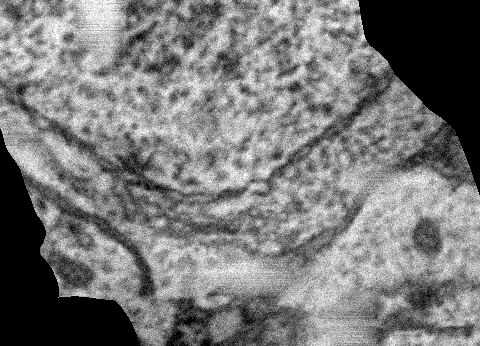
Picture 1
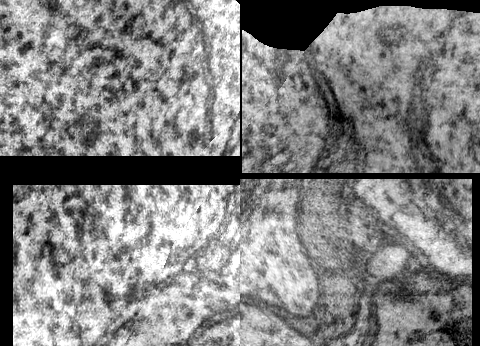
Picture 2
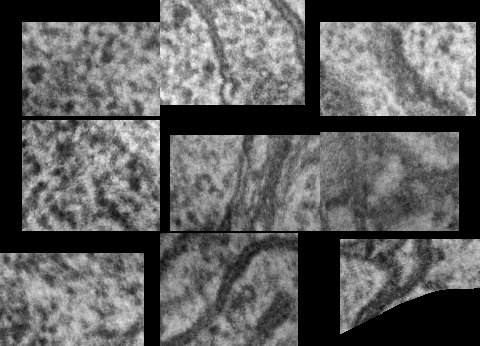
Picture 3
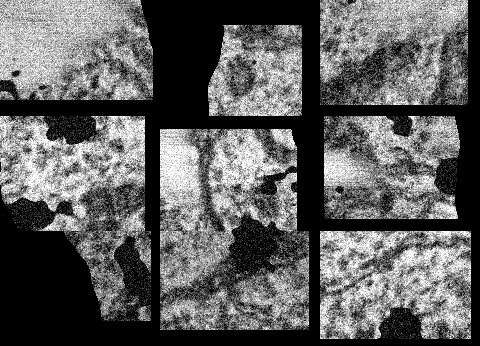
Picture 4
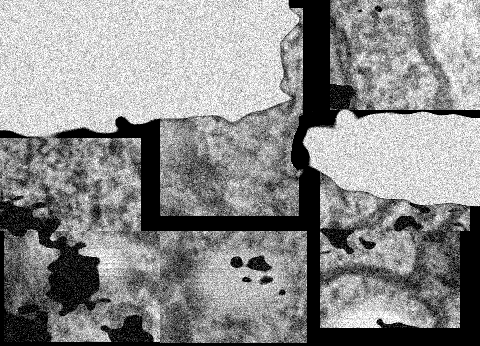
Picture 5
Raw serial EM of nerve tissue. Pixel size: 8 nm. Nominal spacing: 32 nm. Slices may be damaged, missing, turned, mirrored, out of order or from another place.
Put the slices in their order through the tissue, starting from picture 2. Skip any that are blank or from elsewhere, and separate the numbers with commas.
2, 3, 1, 5, 4

